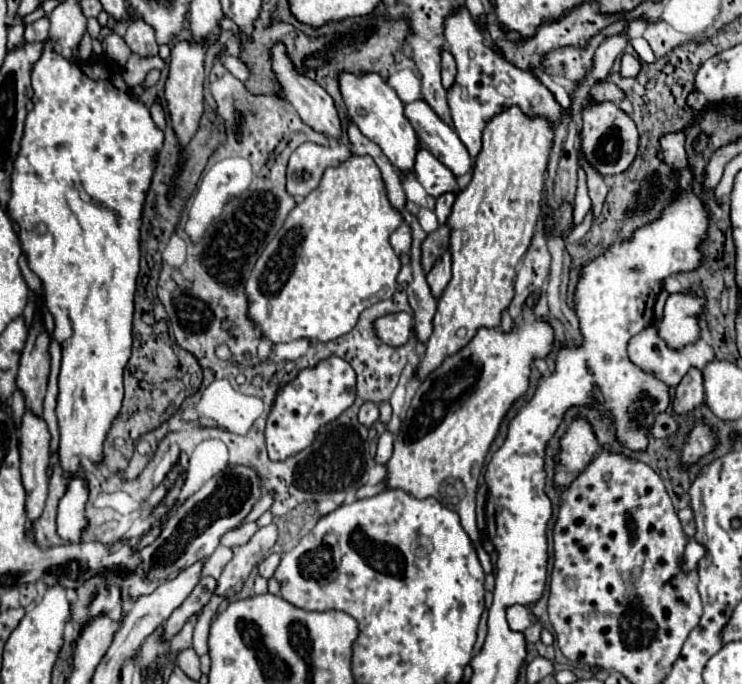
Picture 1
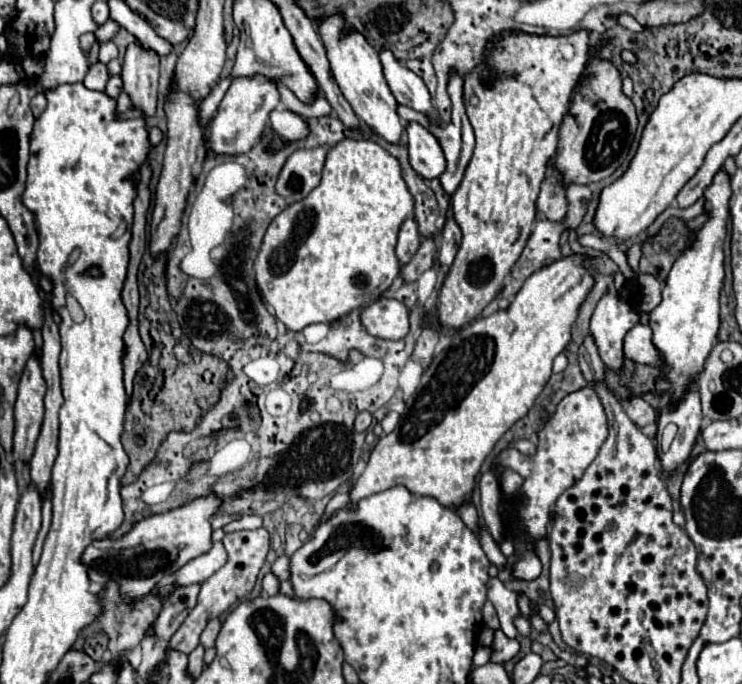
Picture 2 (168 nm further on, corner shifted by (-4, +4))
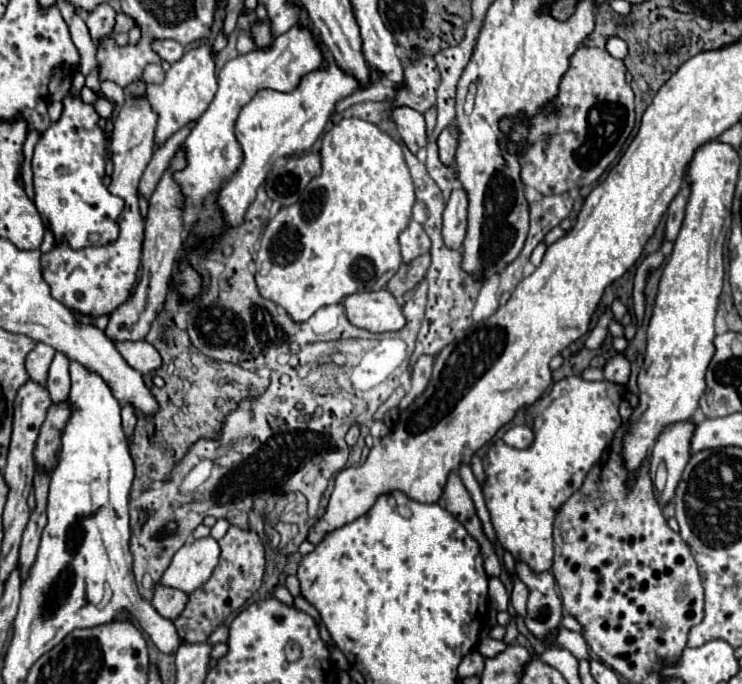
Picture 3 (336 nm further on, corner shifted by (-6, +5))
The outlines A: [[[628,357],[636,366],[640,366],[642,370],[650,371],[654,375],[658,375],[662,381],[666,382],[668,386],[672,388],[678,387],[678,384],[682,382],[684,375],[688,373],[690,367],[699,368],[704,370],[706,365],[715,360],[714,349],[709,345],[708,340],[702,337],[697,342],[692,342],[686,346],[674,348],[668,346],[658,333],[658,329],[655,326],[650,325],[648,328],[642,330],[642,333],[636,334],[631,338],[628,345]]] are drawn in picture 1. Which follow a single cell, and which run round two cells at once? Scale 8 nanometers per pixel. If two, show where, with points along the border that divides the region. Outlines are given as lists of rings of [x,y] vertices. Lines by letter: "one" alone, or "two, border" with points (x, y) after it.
A: one

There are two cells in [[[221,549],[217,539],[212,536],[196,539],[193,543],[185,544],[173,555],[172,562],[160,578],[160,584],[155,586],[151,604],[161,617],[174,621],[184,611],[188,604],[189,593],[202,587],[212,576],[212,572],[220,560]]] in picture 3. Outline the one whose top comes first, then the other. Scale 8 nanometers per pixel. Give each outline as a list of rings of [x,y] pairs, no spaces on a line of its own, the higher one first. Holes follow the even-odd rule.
[[[212,536],[185,544],[173,555],[170,566],[160,578],[160,584],[186,594],[192,593],[210,579],[220,555],[218,540]]]
[[[159,584],[155,586],[155,593],[150,602],[161,617],[170,619],[173,622],[184,611],[188,599],[189,594]]]

